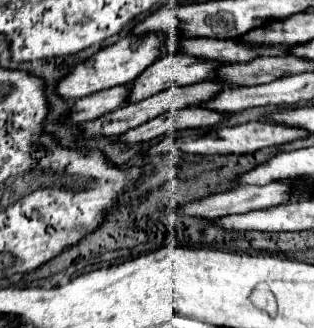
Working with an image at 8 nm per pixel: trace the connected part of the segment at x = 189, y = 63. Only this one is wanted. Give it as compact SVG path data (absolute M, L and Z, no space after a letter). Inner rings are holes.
M169 54L165 60L157 60L141 72L131 82L131 92L127 102L139 102L147 96L159 94L171 86L187 86L195 82L203 82L211 76L215 76L215 68L221 64L215 62L203 62L187 54Z

